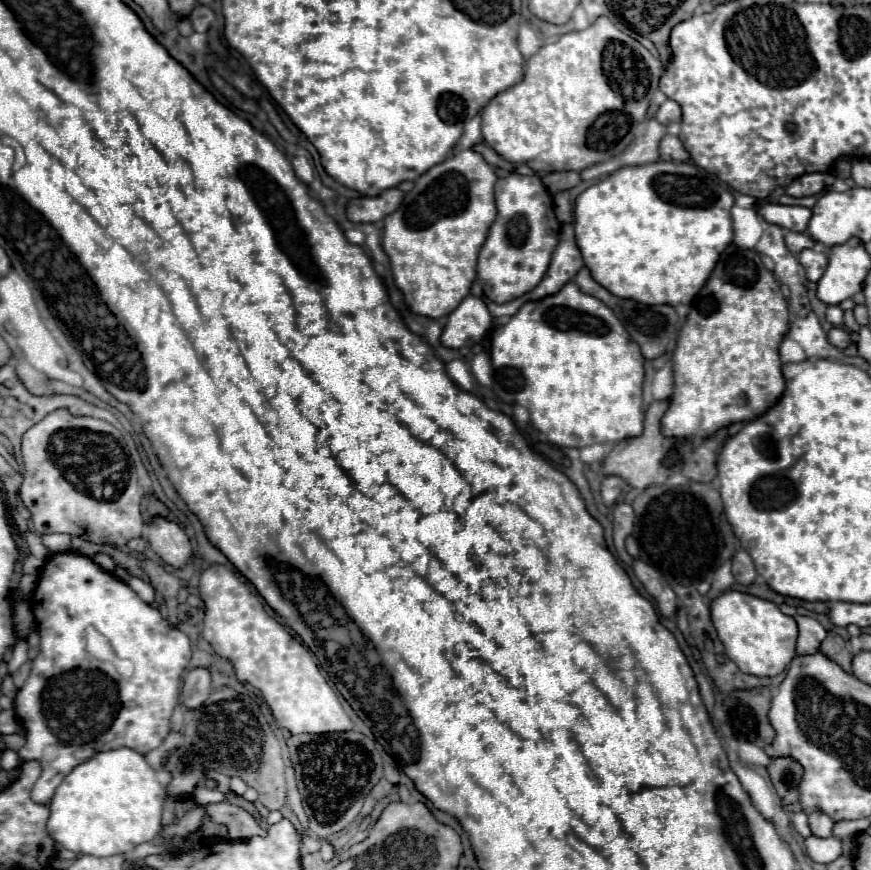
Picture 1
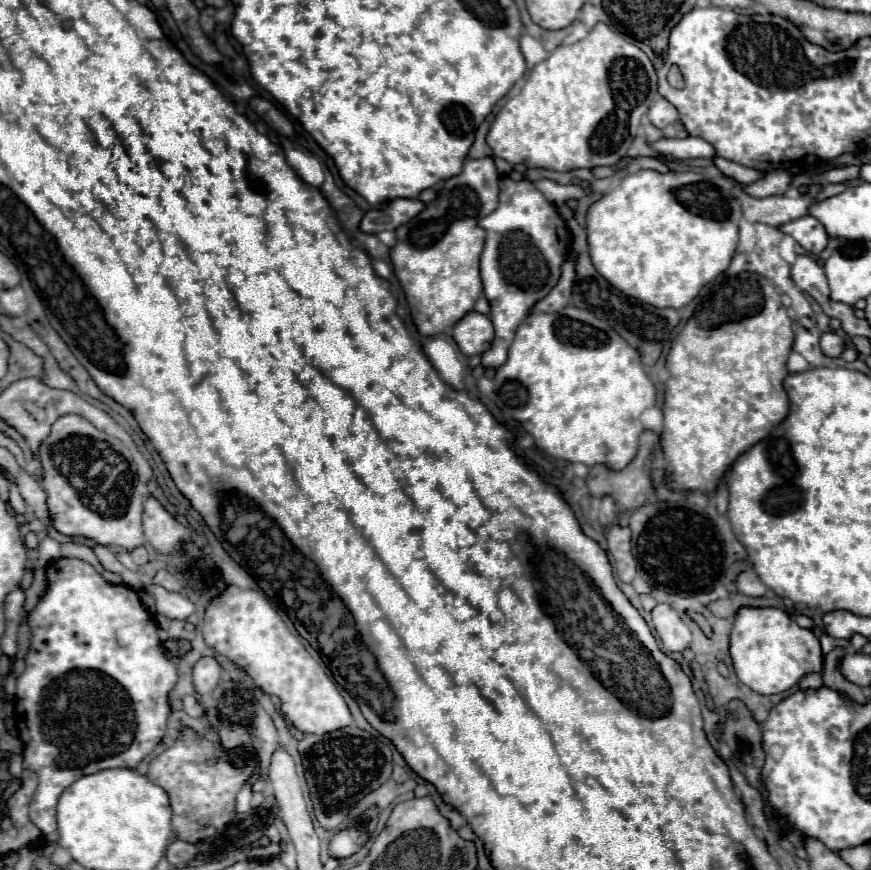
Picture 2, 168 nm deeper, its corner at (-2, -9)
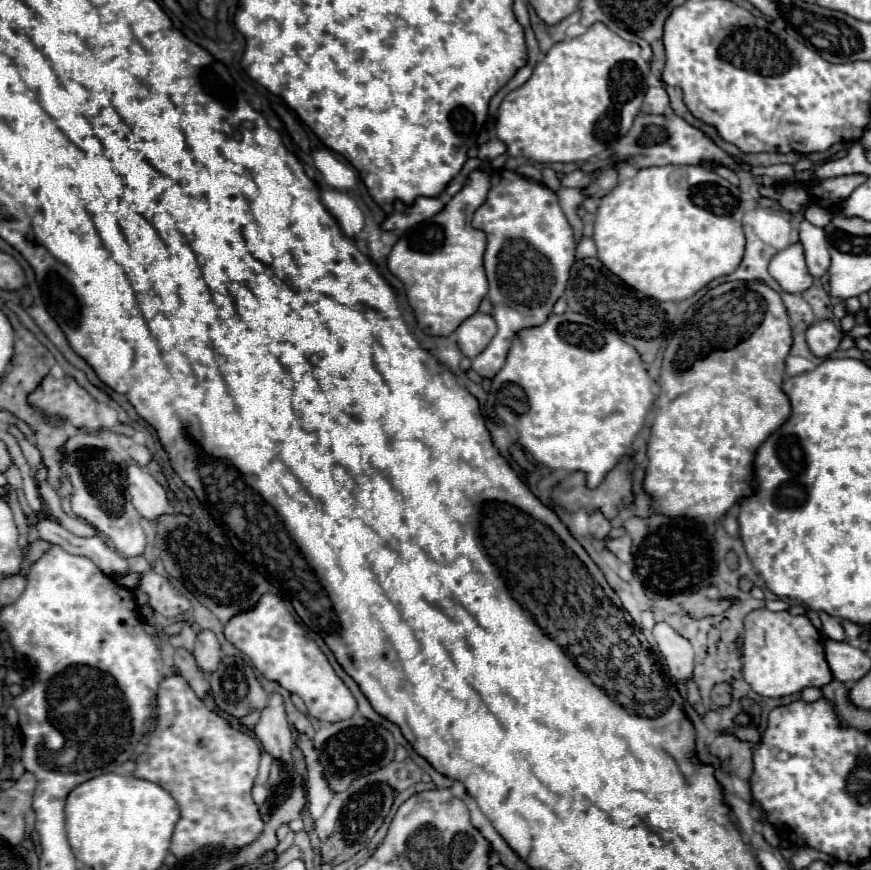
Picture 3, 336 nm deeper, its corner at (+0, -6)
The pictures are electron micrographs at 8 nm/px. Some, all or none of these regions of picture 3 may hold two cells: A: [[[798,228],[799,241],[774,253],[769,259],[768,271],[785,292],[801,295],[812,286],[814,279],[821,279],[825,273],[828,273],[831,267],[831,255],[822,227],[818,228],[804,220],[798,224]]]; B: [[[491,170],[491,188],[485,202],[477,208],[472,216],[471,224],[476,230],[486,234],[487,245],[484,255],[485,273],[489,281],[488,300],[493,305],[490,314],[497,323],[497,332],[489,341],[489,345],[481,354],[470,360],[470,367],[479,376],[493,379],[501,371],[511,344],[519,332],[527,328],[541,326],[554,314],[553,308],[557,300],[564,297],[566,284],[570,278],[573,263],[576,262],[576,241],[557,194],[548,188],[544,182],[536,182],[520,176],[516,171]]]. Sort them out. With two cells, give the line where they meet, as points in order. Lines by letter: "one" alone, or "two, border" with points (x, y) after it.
A: two, border (799, 240), (803, 249), (806, 268), (813, 279)
B: one

